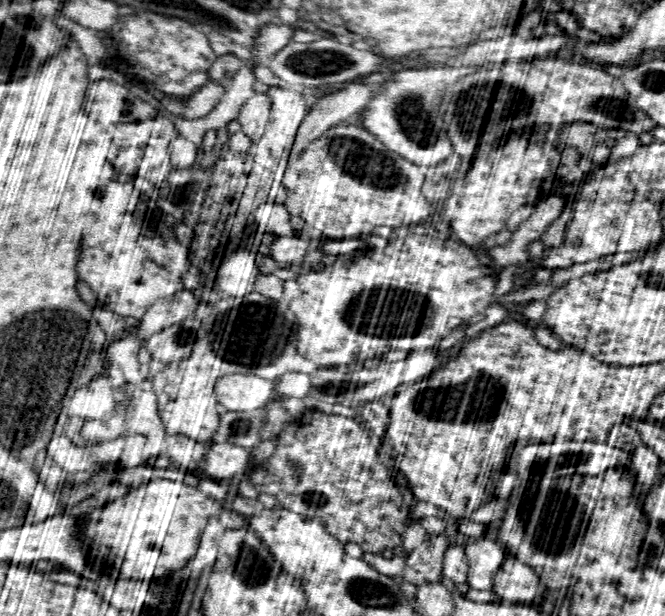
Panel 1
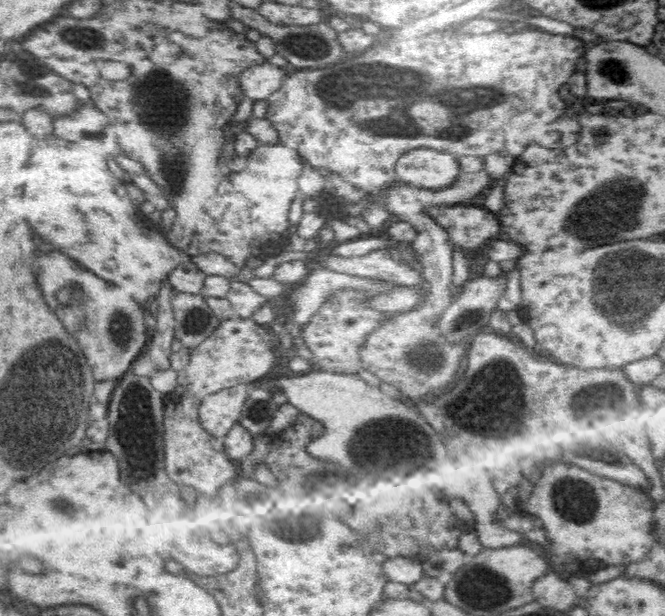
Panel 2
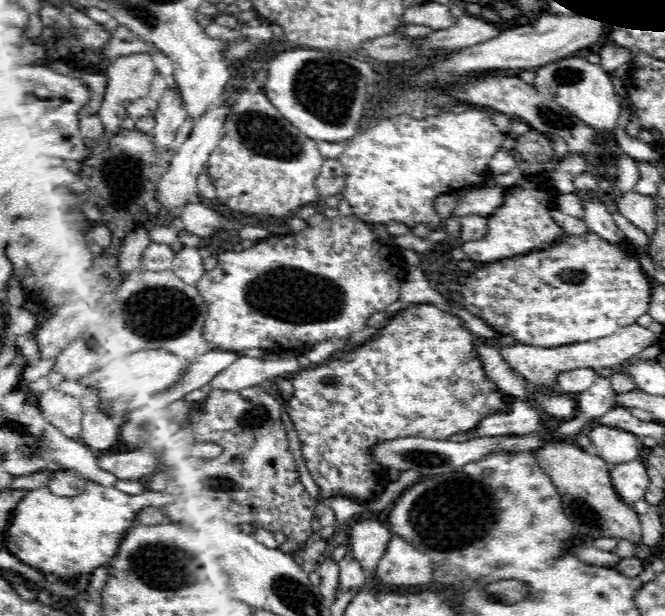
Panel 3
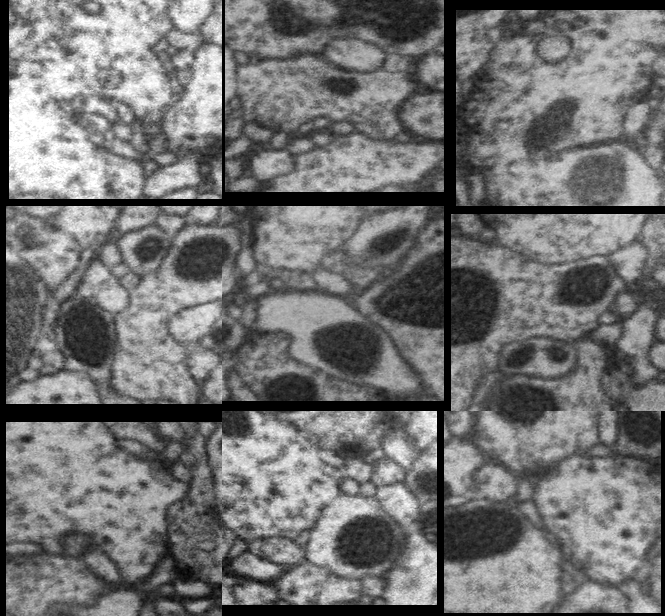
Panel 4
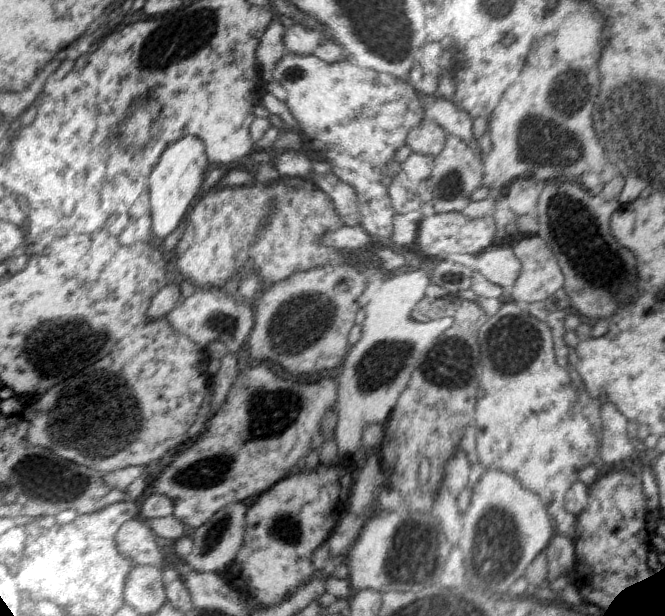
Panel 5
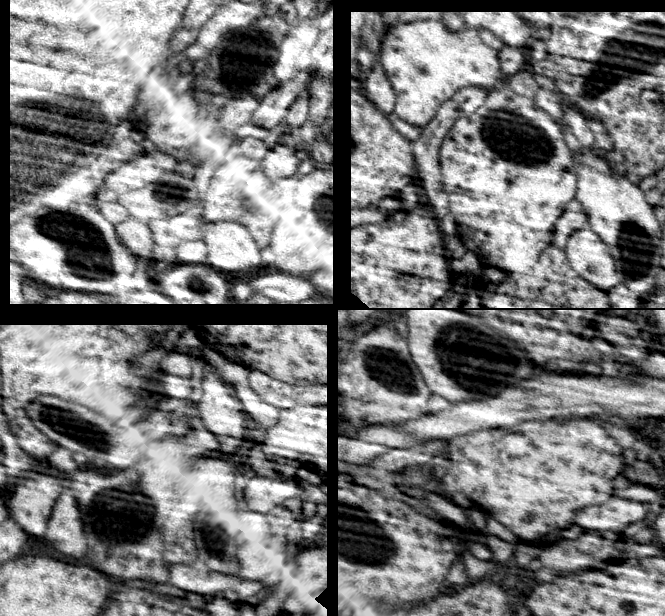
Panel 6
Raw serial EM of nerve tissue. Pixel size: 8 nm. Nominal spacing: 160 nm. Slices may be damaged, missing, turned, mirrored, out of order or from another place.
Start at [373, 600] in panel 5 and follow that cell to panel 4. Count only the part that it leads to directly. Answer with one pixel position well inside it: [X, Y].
[497, 483]

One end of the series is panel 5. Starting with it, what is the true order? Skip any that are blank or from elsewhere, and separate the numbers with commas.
5, 2, 4, 1, 3, 6

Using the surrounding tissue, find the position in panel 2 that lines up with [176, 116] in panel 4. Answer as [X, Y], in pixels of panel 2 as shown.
[221, 199]

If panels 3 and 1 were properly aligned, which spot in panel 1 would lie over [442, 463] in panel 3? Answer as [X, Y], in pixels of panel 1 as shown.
[541, 465]

